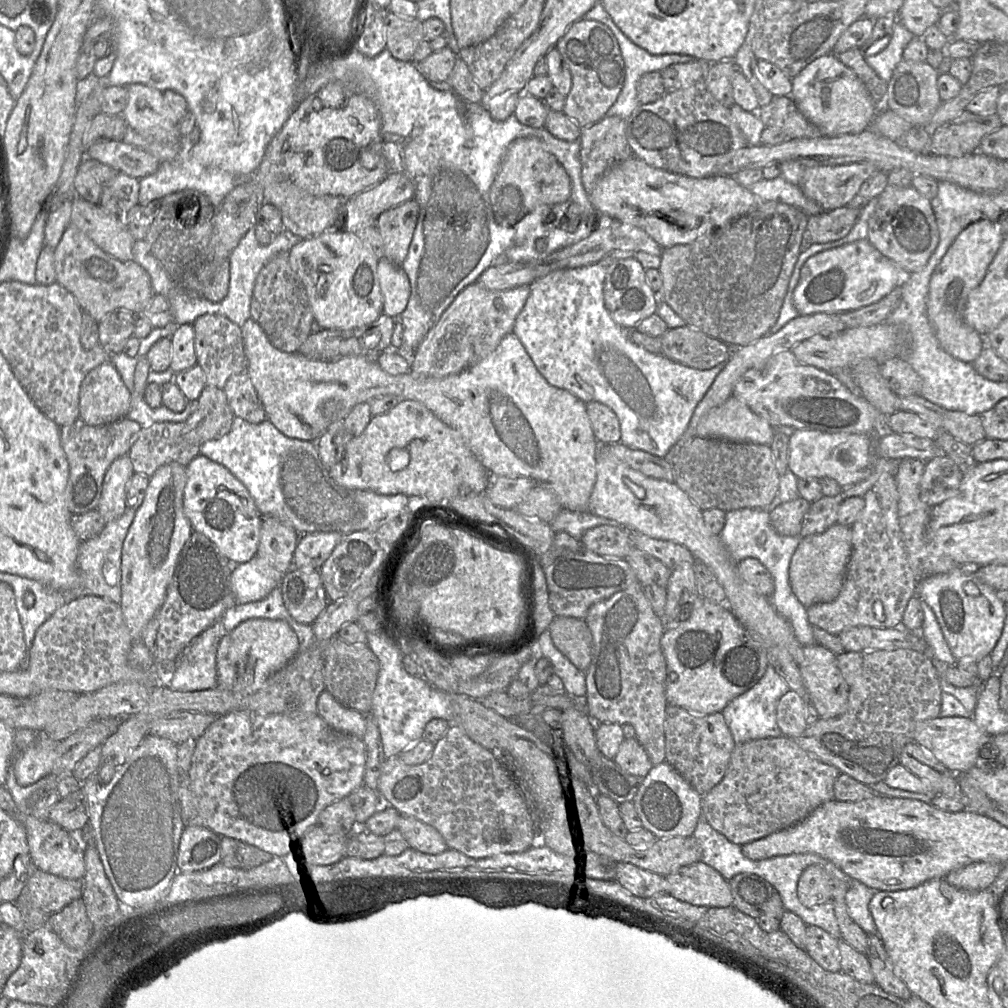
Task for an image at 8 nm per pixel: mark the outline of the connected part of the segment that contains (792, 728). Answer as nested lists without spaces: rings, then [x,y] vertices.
[[[793,690],[786,692],[779,700],[776,709],[776,722],[782,735],[795,739],[807,728],[807,699]]]

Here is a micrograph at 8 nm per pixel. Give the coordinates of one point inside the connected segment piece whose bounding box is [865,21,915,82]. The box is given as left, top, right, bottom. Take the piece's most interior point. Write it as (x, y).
(883, 63)

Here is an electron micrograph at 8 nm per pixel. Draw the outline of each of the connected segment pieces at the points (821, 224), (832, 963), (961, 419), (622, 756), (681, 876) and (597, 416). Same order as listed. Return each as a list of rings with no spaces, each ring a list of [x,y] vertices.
[[[844,206],[810,216],[807,225],[810,238],[815,244],[821,244],[845,237],[857,222],[861,210]]]
[[[818,926],[806,927],[805,950],[818,964],[831,972],[841,971],[838,941]]]
[[[920,395],[899,397],[900,410],[918,414],[940,430],[946,431],[955,439],[973,446],[986,438],[979,415],[942,408]]]
[[[625,738],[613,759],[625,772],[642,778],[653,767],[646,750],[636,738]]]
[[[702,861],[680,867],[666,876],[665,882],[665,892],[693,905],[729,907],[733,904],[729,881]]]
[[[593,401],[586,403],[586,410],[599,444],[620,442],[620,423],[616,414],[608,406]]]

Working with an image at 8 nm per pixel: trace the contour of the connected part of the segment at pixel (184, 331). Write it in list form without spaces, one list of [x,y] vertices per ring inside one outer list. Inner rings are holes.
[[[191,324],[175,327],[170,340],[172,343],[170,370],[172,372],[179,373],[197,364],[194,330]]]

